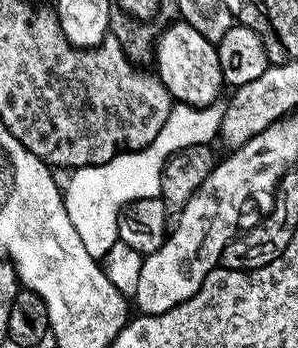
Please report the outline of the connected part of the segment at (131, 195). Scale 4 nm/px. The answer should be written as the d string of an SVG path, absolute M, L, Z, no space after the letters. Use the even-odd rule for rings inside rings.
M222 101L204 108L177 102L171 106L168 119L147 148L134 154L120 153L102 165L86 165L69 174L70 182L64 185L67 213L88 254L97 259L108 255L111 247L119 241L118 216L122 208L136 199L159 196L166 160L184 147L211 144L221 132L225 110L226 104Z

